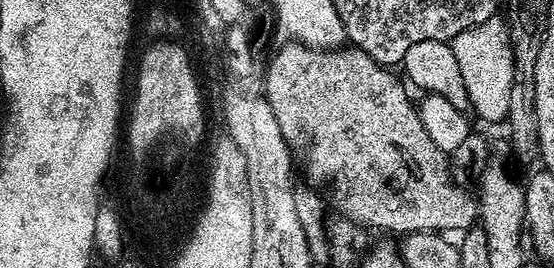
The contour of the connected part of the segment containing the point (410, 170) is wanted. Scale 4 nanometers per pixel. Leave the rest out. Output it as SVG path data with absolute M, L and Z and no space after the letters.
M283 43L267 65L267 78L264 79L263 85L261 84L261 89L273 115L277 115L281 135L285 135L292 150L303 149L303 173L308 177L307 181L320 190L328 189L332 199L335 200L336 207L343 212L344 218L355 223L361 221L365 225L372 225L375 229L388 229L391 233L399 233L398 235L448 231L447 229L466 231L476 224L479 216L479 202L474 196L470 197L467 194L470 192L464 186L451 179L448 154L437 147L437 144L430 139L429 133L425 131L422 120L419 118L418 108L413 103L411 106L411 101L407 98L408 86L402 80L399 82L391 73L394 72L388 66L379 65L369 54L356 47L308 47L303 43Z

